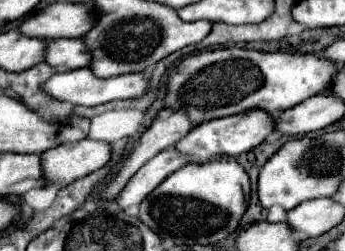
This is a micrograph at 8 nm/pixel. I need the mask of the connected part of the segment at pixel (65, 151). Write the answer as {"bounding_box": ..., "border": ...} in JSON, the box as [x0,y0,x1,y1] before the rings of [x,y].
{"bounding_box":[41,138,111,186],"border":[[[83,138],[77,142],[55,146],[41,154],[45,186],[67,186],[99,168],[111,158],[107,142]]]}

